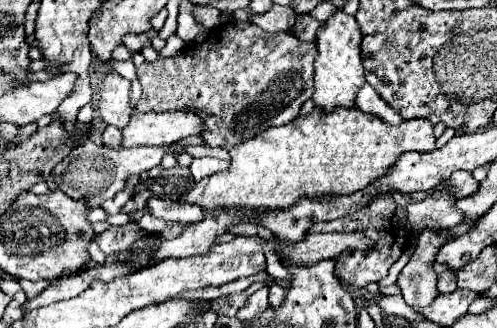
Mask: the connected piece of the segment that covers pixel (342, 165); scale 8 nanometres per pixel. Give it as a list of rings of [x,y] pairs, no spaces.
[[[313,107],[309,115],[299,115],[295,121],[279,127],[271,127],[253,139],[233,147],[231,167],[227,171],[219,171],[207,179],[201,179],[195,189],[191,189],[183,199],[187,203],[199,203],[205,209],[213,207],[235,207],[237,211],[225,211],[219,215],[207,215],[201,223],[191,223],[185,231],[173,241],[161,241],[159,249],[149,259],[149,251],[143,249],[143,241],[139,241],[133,249],[137,255],[135,265],[115,263],[107,259],[105,265],[89,269],[77,277],[63,277],[53,287],[45,289],[37,297],[29,299],[23,309],[37,309],[67,297],[79,295],[91,279],[113,281],[117,277],[129,275],[139,267],[147,267],[165,257],[191,257],[207,253],[213,245],[215,237],[225,233],[229,225],[237,221],[249,221],[245,217],[247,211],[267,211],[267,209],[287,209],[297,203],[299,197],[321,197],[321,195],[349,195],[367,187],[375,179],[379,179],[403,151],[433,151],[435,135],[433,125],[427,119],[405,119],[399,127],[391,127],[383,123],[383,119],[375,115],[367,115],[357,107],[339,107],[335,111],[323,111],[321,107]]]

